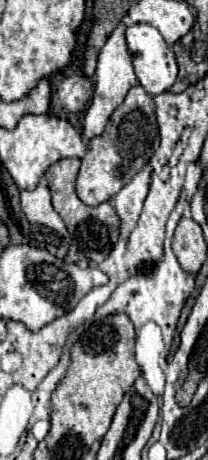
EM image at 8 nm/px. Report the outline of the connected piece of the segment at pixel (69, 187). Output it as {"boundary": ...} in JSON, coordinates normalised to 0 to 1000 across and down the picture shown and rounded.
{"boundary":[[[303,341],[303,346],[264,350],[216,372],[216,389],[226,389],[245,424],[255,424],[255,450],[293,467],[293,476],[313,480],[322,502],[341,507],[361,528],[380,533],[380,546],[418,563],[438,563],[457,572],[486,572],[534,550],[543,533],[563,528],[563,515],[572,515],[572,472],[563,472],[563,463],[553,463],[534,441],[486,441],[466,450],[428,450],[428,446],[409,446],[370,428],[370,420],[361,420],[361,389],[370,389],[380,359],[389,359],[389,350],[370,341]]]}

